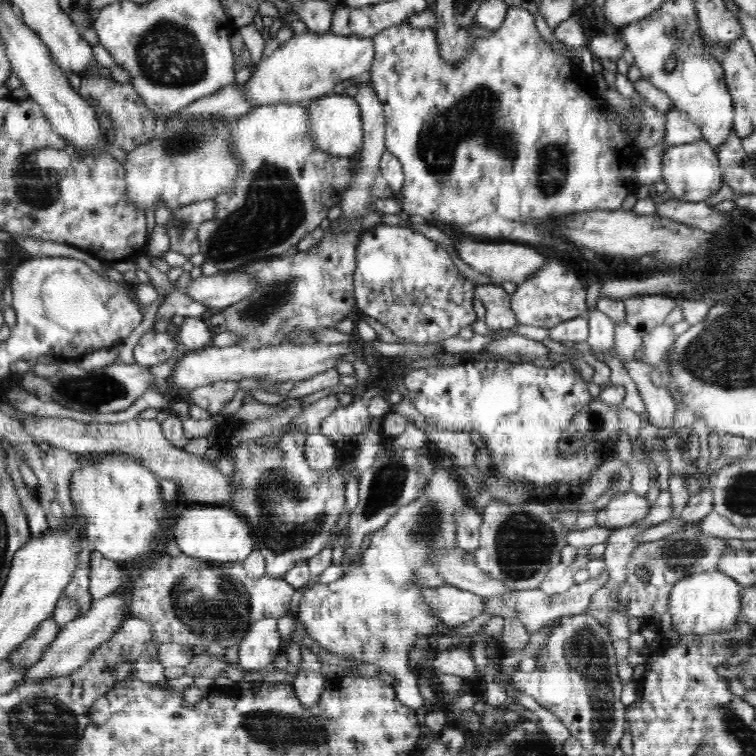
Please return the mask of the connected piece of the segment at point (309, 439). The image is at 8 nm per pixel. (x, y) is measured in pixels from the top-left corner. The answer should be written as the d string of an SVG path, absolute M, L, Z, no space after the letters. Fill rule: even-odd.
M321 432L306 436L304 453L308 465L315 471L333 470L343 460L334 443Z

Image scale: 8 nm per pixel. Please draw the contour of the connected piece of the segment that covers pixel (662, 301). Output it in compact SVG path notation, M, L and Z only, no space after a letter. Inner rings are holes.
M637 295L624 299L625 322L643 337L655 326L664 324L666 316L673 314L678 305L677 299L667 295Z

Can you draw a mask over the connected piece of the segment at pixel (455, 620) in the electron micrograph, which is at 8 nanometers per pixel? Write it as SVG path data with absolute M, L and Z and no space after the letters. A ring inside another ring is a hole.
M450 584L423 587L422 595L432 613L450 628L462 627L484 614L483 597Z

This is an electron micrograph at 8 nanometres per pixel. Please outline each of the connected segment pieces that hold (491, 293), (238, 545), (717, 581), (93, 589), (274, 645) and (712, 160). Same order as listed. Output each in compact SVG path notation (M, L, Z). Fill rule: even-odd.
M501 284L476 285L475 298L482 301L486 309L485 323L490 330L510 329L516 326L517 316L511 308L511 296Z
M188 504L173 526L171 537L184 555L222 566L236 562L242 564L255 550L256 544L251 528L238 516L230 506L223 504Z
M718 570L693 574L682 578L672 586L668 610L672 613L673 629L682 635L696 634L699 636L728 633L738 622L740 616L740 594L743 586L730 576Z
M96 550L90 558L89 591L93 599L108 596L124 586L124 570Z
M277 619L257 621L240 642L239 668L249 672L271 667L274 658L284 652L285 643L277 630Z
M702 139L666 149L663 157L662 178L673 194L682 202L702 202L718 192L724 184L718 156Z

